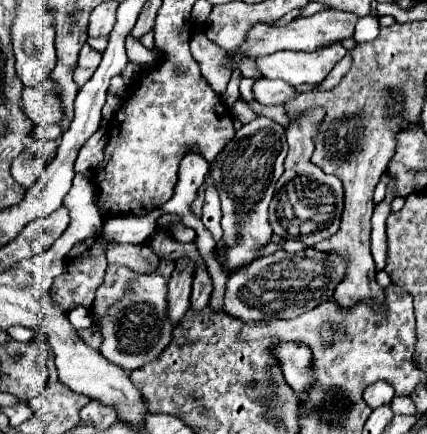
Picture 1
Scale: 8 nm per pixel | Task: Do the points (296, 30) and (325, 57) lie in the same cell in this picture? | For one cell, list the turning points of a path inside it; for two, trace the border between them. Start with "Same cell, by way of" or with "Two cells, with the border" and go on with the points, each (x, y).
Two cells, with the border (255, 59), (284, 50), (315, 52), (320, 50), (320, 48), (341, 43)

